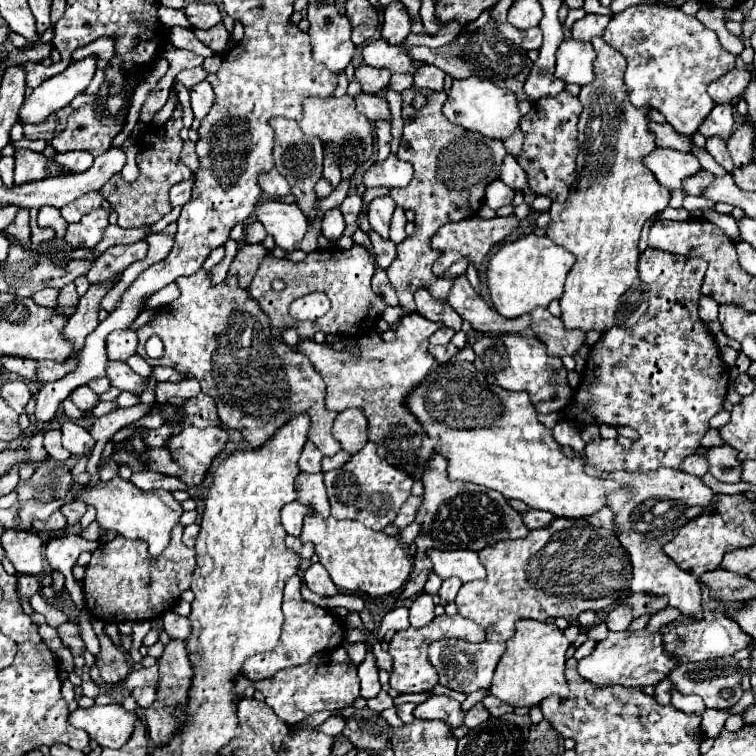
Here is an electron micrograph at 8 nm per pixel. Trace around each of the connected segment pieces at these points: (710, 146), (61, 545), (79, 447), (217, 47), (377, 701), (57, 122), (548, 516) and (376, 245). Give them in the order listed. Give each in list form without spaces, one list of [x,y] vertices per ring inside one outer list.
[[[710,137],[710,139],[706,141],[706,151],[708,151],[728,173],[732,173],[732,171],[736,169],[734,163],[732,163],[730,153],[728,153],[728,149],[726,149],[726,143],[720,141],[720,137]]]
[[[64,535],[64,537],[56,537],[56,539],[48,541],[46,549],[44,549],[44,555],[46,555],[50,567],[60,571],[66,577],[66,589],[70,591],[72,601],[80,609],[84,607],[84,595],[82,595],[82,587],[74,585],[76,579],[72,575],[72,567],[76,565],[78,555],[84,551],[94,551],[94,545],[96,543],[86,541],[80,535]]]
[[[66,421],[62,425],[62,445],[72,453],[72,455],[82,455],[86,449],[94,447],[94,439],[88,429],[74,421]]]
[[[220,23],[220,25],[214,25],[212,29],[206,29],[206,31],[202,31],[202,29],[194,29],[194,35],[204,43],[204,45],[208,45],[210,49],[214,49],[214,51],[222,51],[226,45],[228,45],[228,31],[226,31],[226,27]]]
[[[383,690],[380,691],[379,696],[367,699],[367,707],[376,712],[382,712],[393,706],[393,698]]]
[[[64,107],[56,113],[52,113],[52,117],[48,117],[44,123],[40,125],[26,125],[24,127],[24,135],[28,139],[46,139],[46,141],[52,141],[52,137],[56,137],[56,133],[64,131],[64,125],[66,125],[66,117],[72,113],[70,107]]]
[[[540,509],[526,511],[526,513],[522,513],[522,517],[524,517],[524,523],[528,525],[528,529],[542,529],[542,527],[548,527],[554,521],[552,513],[540,511]]]
[[[373,230],[368,235],[373,246],[377,264],[386,270],[396,258],[396,245],[390,240],[382,239]]]

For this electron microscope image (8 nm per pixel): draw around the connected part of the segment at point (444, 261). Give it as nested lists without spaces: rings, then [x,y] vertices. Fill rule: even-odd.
[[[474,215],[474,217],[462,219],[462,221],[452,223],[452,225],[444,225],[444,229],[440,229],[432,237],[432,241],[430,241],[432,249],[438,251],[438,259],[432,265],[434,275],[436,277],[442,277],[448,271],[448,267],[452,263],[456,263],[458,259],[462,259],[462,257],[466,257],[470,263],[474,263],[474,267],[480,267],[480,263],[484,263],[484,257],[492,251],[492,247],[494,245],[500,245],[512,231],[516,231],[518,229],[518,223],[520,221],[516,219],[516,215],[510,215],[510,217],[494,217],[490,221]]]

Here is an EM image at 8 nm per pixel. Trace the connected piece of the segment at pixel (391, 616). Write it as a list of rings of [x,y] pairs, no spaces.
[[[396,607],[396,609],[392,609],[384,615],[377,631],[377,640],[382,642],[386,631],[390,631],[390,629],[392,631],[402,631],[402,629],[408,629],[408,627],[410,627],[408,609],[406,607]]]

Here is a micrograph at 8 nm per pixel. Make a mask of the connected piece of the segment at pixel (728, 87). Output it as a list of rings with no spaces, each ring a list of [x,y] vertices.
[[[736,67],[736,69],[728,71],[726,75],[722,75],[720,79],[716,79],[708,87],[708,93],[714,97],[716,103],[730,103],[734,97],[740,97],[744,93],[750,79],[752,77],[746,67]]]

